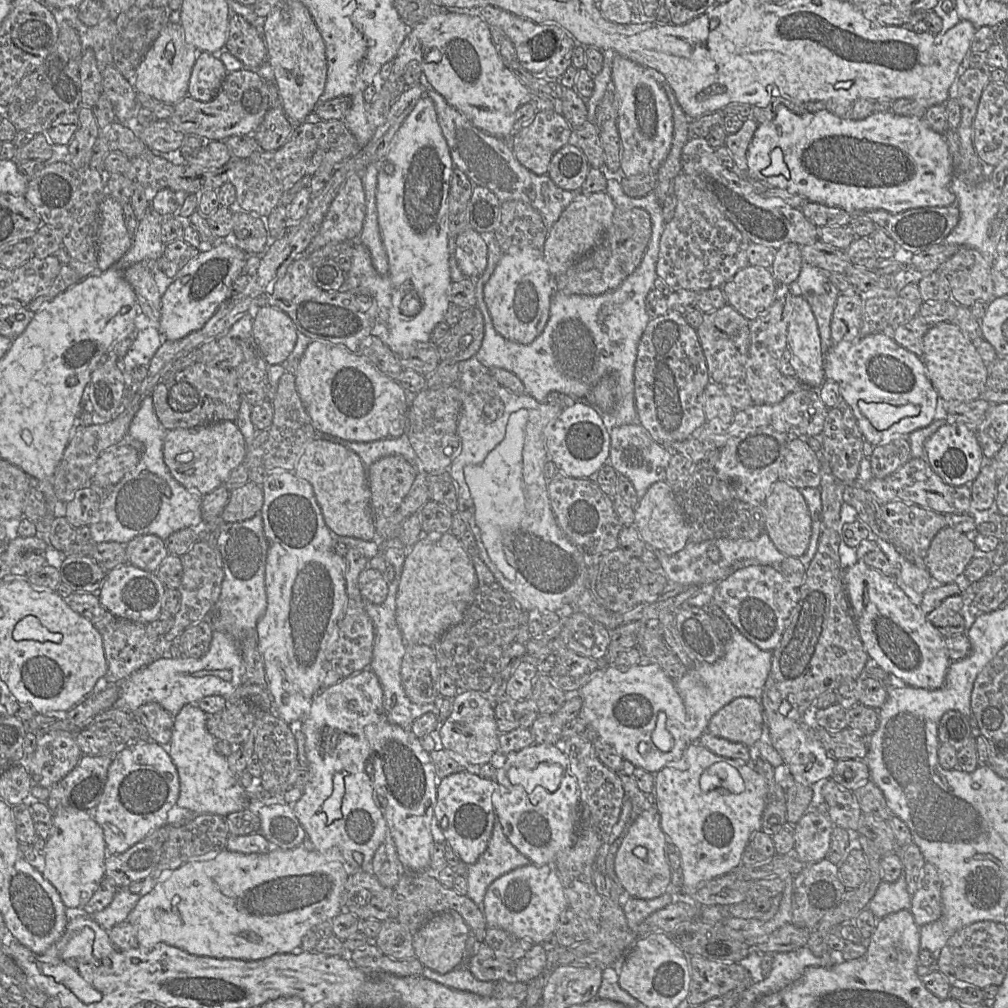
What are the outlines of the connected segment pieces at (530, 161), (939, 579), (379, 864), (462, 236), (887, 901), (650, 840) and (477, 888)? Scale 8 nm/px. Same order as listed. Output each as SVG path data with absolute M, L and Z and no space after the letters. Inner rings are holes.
M538 111L512 139L516 159L528 170L543 175L553 155L571 141L572 129L556 112Z
M945 527L933 538L924 563L936 584L952 583L964 572L976 551L970 534Z
M389 834L386 835L374 854L372 872L382 886L390 889L394 889L399 878L405 872Z
M470 227L456 236L456 260L464 277L476 280L487 266L488 249L484 237Z
M903 874L894 882L881 881L877 890L868 904L868 909L877 919L900 910L910 910L912 896L907 889Z
M653 796L653 804L649 808L643 810L629 824L627 832L626 832L625 836L623 837L621 845L619 846L617 853L616 853L616 856L615 856L615 872L616 872L616 875L619 878L623 889L625 890L625 892L629 896L631 896L632 898L639 898L639 899L654 899L654 898L659 897L659 896L663 895L664 893L666 893L666 889L669 886L669 884L671 883L671 872L670 872L668 859L666 856L666 845L667 845L667 836L665 835L665 833L661 829L660 814L659 814L656 806L655 806L654 796Z
M496 815L486 850L474 864L468 865L466 895L481 909L488 887L496 879L529 863L504 835Z

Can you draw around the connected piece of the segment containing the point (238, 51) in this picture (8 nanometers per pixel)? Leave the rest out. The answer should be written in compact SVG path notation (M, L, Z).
M238 14L230 18L225 47L244 68L257 70L267 61L267 50L262 35Z

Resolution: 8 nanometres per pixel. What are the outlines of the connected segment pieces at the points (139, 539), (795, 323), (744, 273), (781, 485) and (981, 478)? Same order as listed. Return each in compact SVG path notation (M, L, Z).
M153 534L136 536L126 546L127 562L148 572L156 572L168 554L165 541Z
M803 296L792 298L787 348L793 355L795 376L803 386L818 390L826 379L821 339L815 315Z
M750 264L722 286L727 304L749 321L772 305L778 287L771 268Z
M779 479L773 485L763 502L764 527L769 538L786 557L801 557L807 550L811 536L811 516L801 491Z
M985 460L978 476L970 485L970 512L986 511L994 507L998 481L992 463Z

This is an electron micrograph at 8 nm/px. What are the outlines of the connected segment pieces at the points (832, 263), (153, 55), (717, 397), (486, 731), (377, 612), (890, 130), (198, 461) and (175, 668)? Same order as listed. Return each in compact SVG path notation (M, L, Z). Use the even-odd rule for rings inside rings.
M822 241L801 247L804 263L815 266L826 273L844 273L854 266L844 250L840 250Z
M168 23L137 69L135 89L166 104L176 105L188 95L197 49L185 39L180 23Z
M710 382L703 393L702 404L709 425L728 428L736 411L732 407L722 385Z
M475 690L458 692L452 700L450 716L439 726L442 748L463 756L471 765L489 762L498 749L499 735L494 706L485 694Z
M392 569L385 570L384 579L388 585L385 600L380 604L365 601L365 610L374 625L374 645L369 668L377 676L383 690L383 707L386 720L409 730L415 719L425 712L431 711L438 714L443 697L439 696L433 704L419 705L411 702L406 696L401 682L401 665L405 654L405 641L396 621L396 597L401 576L396 576Z
M780 104L775 117L771 121L759 124L754 132L748 147L747 163L749 177L769 188L784 189L789 193L805 197L809 202L840 207L849 213L861 213L877 209L883 209L890 213L899 213L919 207L949 206L956 202L956 196L951 189L954 173L953 156L949 151L947 140L943 134L931 129L924 117L904 116L891 111L883 111L875 112L861 120L854 120L840 117L827 108L816 112L795 112L786 105Z
M225 420L210 425L167 430L163 458L171 475L184 487L201 496L223 485L230 474L243 462L245 439L235 421Z
M214 630L210 648L201 658L161 657L116 683L120 696L114 707L134 712L145 703L155 702L174 717L186 704L197 704L206 696L220 695L228 699L242 684L243 675L244 665L236 642ZM223 670L232 673L230 681L221 679Z

